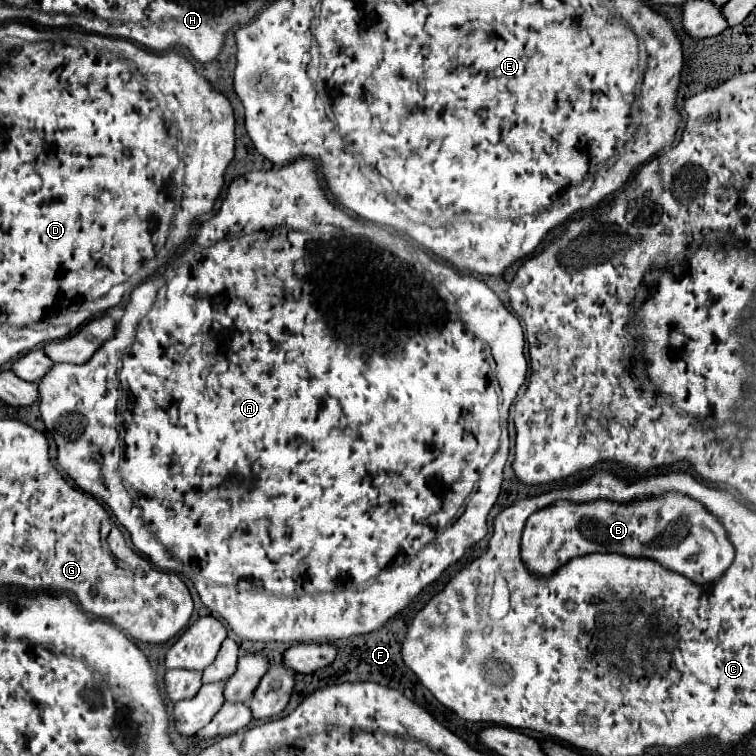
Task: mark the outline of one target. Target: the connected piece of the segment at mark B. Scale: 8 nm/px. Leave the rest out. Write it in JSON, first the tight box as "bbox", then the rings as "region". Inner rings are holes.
{"bbox":[521,493,735,585],"region":[[[681,493],[639,499],[629,505],[611,501],[571,505],[559,501],[527,519],[521,537],[521,559],[531,575],[553,575],[573,557],[591,553],[619,553],[651,559],[699,585],[711,585],[721,579],[735,559],[733,545],[727,541],[723,525],[701,503]]]}

